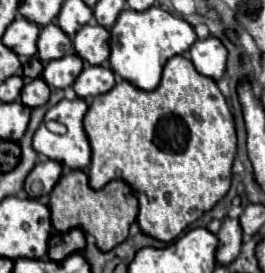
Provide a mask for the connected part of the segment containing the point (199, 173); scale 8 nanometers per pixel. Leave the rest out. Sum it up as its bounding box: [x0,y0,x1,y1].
[83,56,237,242]

